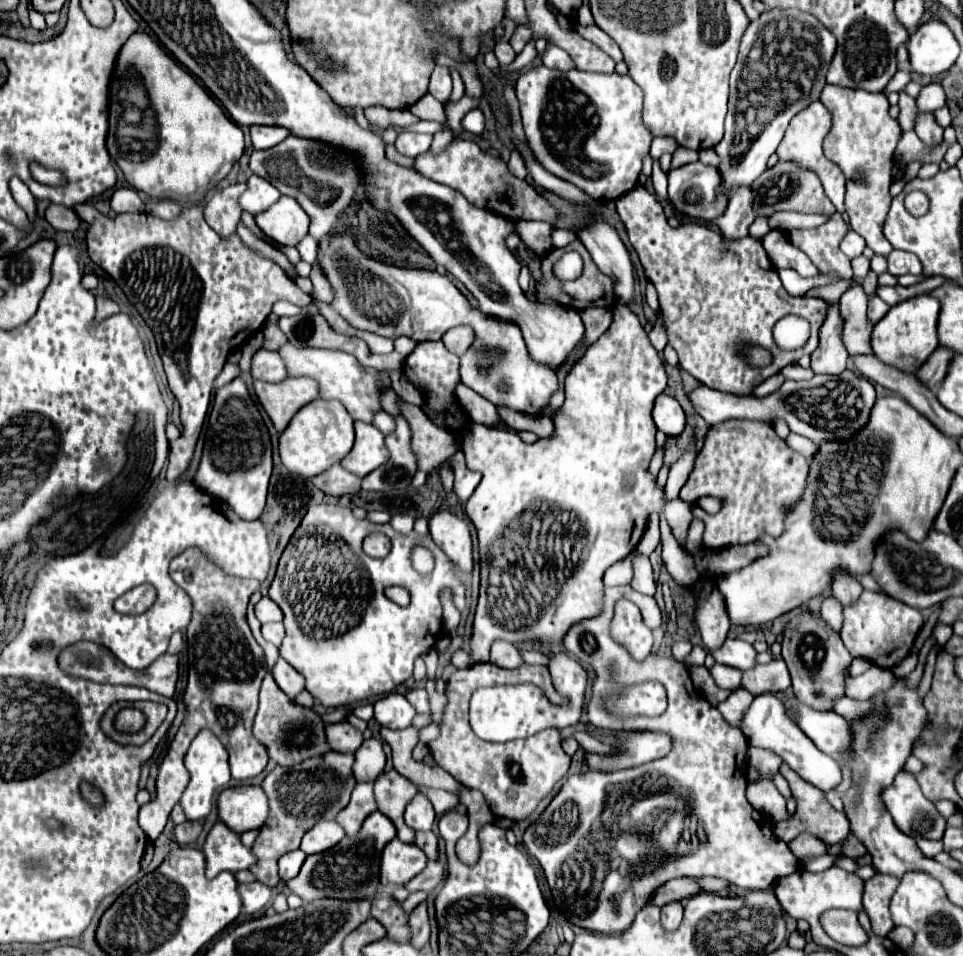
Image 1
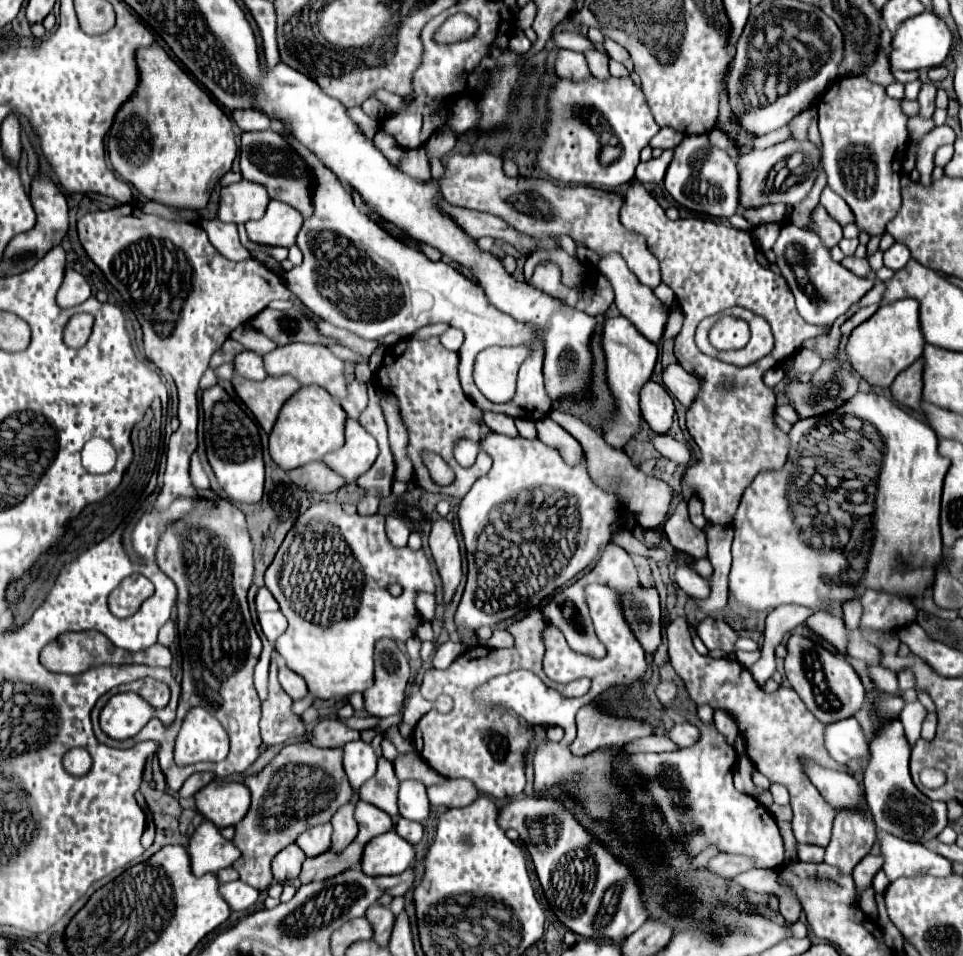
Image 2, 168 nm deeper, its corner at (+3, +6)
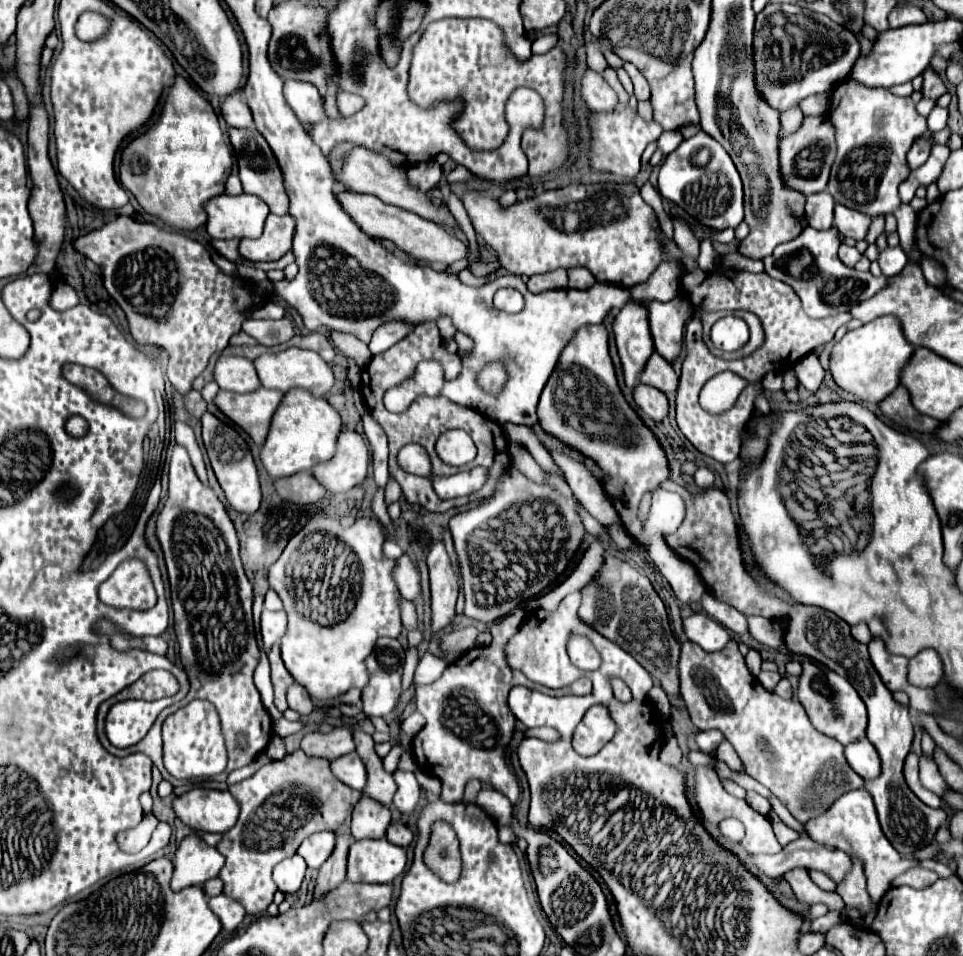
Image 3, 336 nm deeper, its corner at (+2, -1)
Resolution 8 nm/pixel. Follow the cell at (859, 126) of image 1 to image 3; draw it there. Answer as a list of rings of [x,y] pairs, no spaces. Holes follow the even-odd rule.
[[[848,78],[832,90],[830,122],[836,128],[838,148],[828,182],[832,198],[870,218],[894,214],[900,208],[898,186],[910,174],[906,152],[928,130],[926,118],[916,114],[910,98],[898,98],[886,88],[868,88]]]

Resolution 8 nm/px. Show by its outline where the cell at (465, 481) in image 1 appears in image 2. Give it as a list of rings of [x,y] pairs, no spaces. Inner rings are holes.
[[[411,337],[411,339],[405,339],[401,343],[401,347],[403,349],[387,349],[385,351],[383,365],[379,367],[379,373],[375,377],[375,385],[385,393],[393,393],[399,401],[401,421],[405,423],[405,427],[409,431],[407,455],[413,463],[417,485],[429,493],[463,497],[473,487],[473,483],[491,469],[491,457],[481,451],[477,461],[471,467],[461,467],[453,457],[453,443],[459,437],[471,437],[475,441],[479,441],[479,437],[483,437],[483,429],[489,429],[483,423],[483,411],[477,409],[477,405],[473,405],[461,391],[459,375],[457,375],[459,357],[455,351],[445,349],[439,343],[439,337],[431,337],[431,339]],[[423,451],[441,455],[453,467],[453,471],[457,473],[457,479],[453,485],[439,487],[431,481],[431,477],[421,461]]]

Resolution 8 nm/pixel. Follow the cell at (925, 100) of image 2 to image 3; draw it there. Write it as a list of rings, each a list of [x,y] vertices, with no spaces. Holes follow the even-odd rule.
[[[928,68],[924,72],[924,84],[922,84],[922,96],[928,98],[928,100],[938,100],[942,94],[946,92],[946,86],[944,82],[932,72],[932,68]]]

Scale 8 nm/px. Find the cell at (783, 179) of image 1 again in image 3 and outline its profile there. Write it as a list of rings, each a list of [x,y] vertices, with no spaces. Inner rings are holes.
[[[806,116],[800,130],[782,138],[778,144],[778,164],[782,182],[788,190],[796,190],[804,196],[826,190],[832,162],[834,162],[834,128],[830,128],[830,120],[826,120],[826,116],[818,118]]]

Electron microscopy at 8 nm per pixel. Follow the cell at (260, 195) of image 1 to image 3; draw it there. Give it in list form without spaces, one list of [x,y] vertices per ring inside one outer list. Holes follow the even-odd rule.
[[[220,194],[206,202],[206,230],[212,238],[258,238],[264,230],[268,204],[252,194]]]

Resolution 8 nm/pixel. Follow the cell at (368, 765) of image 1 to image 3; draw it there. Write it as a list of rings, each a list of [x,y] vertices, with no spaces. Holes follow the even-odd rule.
[[[350,752],[346,756],[340,756],[338,760],[332,760],[332,772],[338,776],[338,780],[346,782],[354,790],[364,790],[368,772],[366,766],[362,764],[362,758],[356,752]]]

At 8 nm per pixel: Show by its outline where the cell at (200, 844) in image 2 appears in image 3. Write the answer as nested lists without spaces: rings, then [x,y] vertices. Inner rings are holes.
[[[190,834],[182,840],[174,856],[174,876],[172,888],[182,890],[186,886],[204,884],[210,878],[216,878],[224,866],[224,856],[208,846],[198,834]]]

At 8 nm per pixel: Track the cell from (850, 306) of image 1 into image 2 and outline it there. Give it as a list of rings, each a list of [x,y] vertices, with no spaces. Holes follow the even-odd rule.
[[[845,257],[841,263],[843,263],[849,271],[853,271],[855,275],[859,275],[859,277],[867,277],[867,275],[869,275],[869,271],[871,271],[871,265],[869,265],[869,261],[867,261],[867,259]]]

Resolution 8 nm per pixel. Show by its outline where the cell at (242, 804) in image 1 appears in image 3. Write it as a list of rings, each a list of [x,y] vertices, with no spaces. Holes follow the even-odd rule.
[[[192,788],[174,800],[174,812],[192,830],[224,834],[236,824],[240,806],[228,790]]]

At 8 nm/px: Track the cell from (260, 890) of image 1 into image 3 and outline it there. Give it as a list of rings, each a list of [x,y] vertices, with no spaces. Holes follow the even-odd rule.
[[[218,894],[218,896],[210,898],[210,900],[208,900],[208,906],[210,906],[212,912],[220,918],[222,928],[228,930],[228,932],[236,930],[236,926],[238,926],[238,924],[244,920],[244,916],[246,916],[244,906],[242,906],[240,902],[236,902],[234,898],[226,896],[226,894]]]

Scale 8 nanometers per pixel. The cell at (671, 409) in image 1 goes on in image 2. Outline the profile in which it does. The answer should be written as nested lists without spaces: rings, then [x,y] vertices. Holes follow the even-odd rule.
[[[647,381],[641,387],[641,415],[649,427],[657,433],[667,433],[673,423],[675,405],[667,389],[655,381]]]

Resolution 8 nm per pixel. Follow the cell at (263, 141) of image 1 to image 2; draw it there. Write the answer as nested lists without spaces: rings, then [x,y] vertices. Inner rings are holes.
[[[237,109],[231,111],[231,119],[241,131],[265,131],[269,129],[269,117],[259,109]]]

